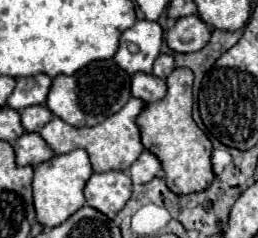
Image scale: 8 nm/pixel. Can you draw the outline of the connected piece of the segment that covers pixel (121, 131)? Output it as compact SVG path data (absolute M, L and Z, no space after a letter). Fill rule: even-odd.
M131 98L117 114L109 116L107 120L103 120L97 126L91 128L75 128L67 122L63 122L61 118L53 118L51 122L47 122L41 128L41 136L43 140L57 152L57 154L67 154L71 150L83 148L89 152L91 164L95 172L109 172L109 170L127 170L137 158L139 154L145 150L141 144L141 132L137 126L137 116L139 112L145 108L145 102L139 98Z

